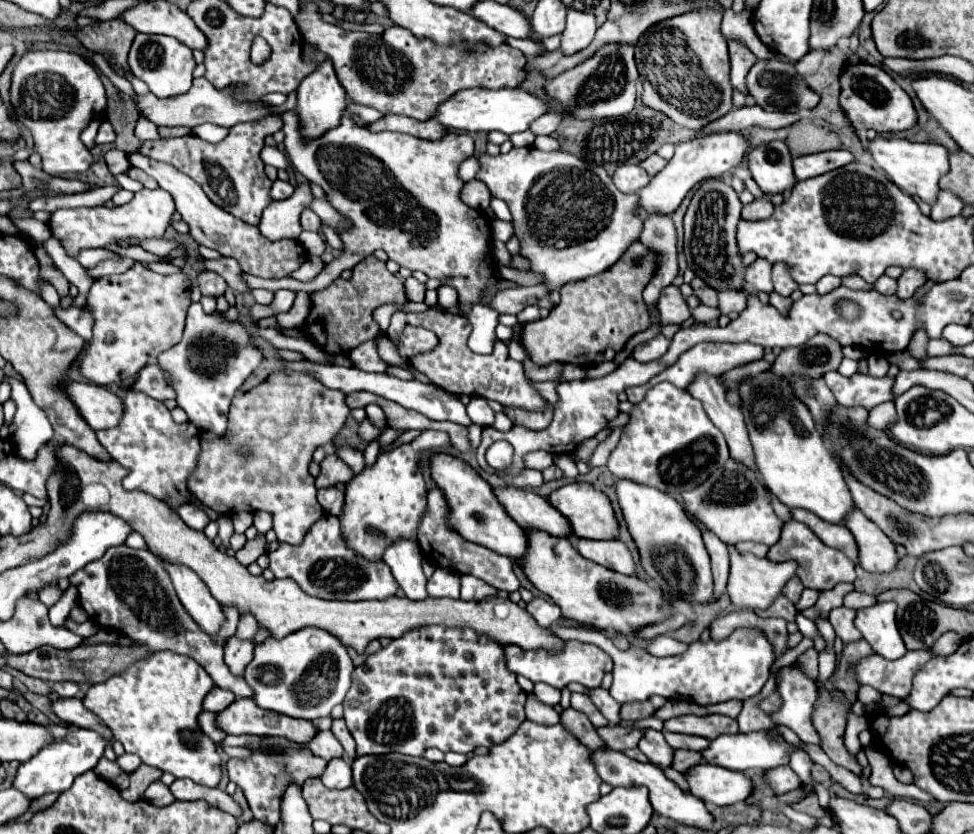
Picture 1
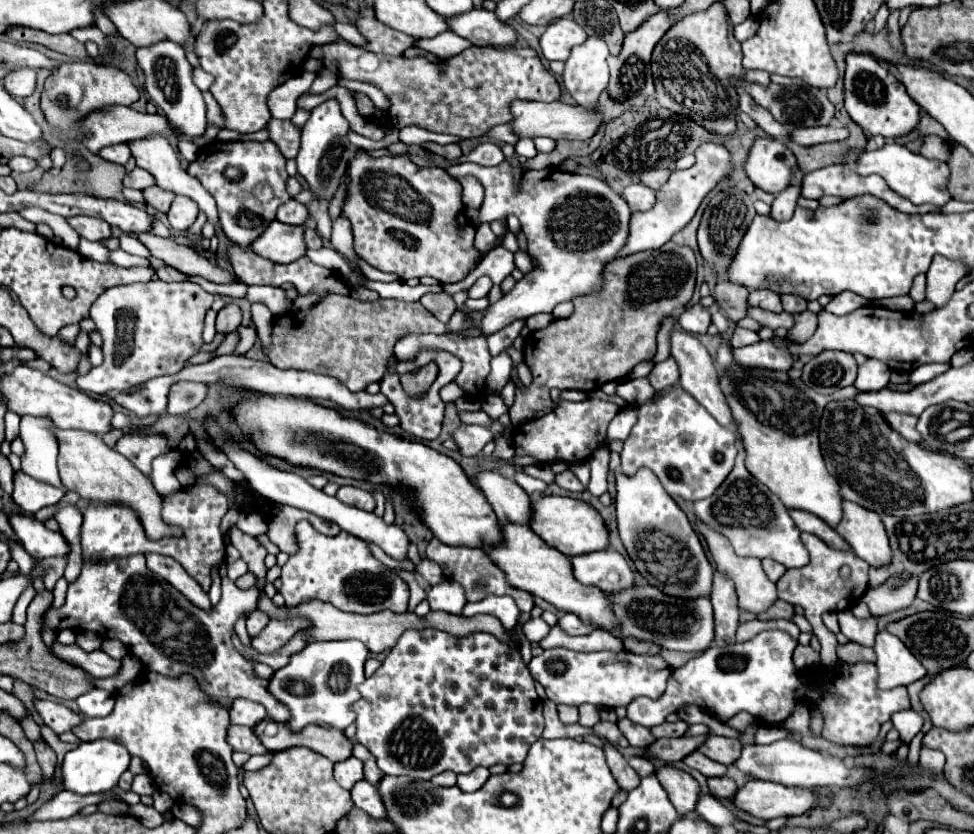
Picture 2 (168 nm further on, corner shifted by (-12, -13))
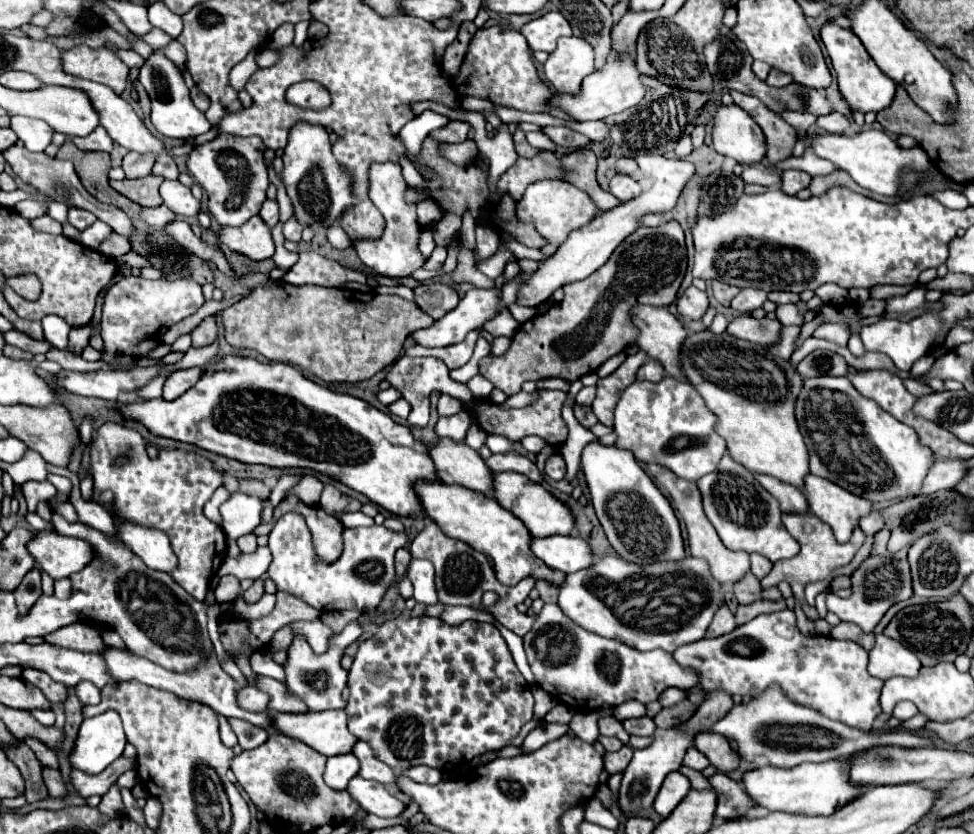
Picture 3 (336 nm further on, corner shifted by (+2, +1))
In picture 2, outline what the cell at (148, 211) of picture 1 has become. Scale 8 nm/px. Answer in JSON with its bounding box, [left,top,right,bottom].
[166,195,198,231]

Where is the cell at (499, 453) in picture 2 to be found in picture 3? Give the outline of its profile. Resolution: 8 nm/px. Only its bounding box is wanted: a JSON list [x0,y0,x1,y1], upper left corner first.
[485,435,537,463]

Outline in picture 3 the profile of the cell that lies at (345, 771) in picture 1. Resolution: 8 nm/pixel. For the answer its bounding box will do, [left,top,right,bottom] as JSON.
[350,775,406,817]

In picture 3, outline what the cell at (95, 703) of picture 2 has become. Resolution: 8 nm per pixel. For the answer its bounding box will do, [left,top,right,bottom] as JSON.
[76,681,100,705]

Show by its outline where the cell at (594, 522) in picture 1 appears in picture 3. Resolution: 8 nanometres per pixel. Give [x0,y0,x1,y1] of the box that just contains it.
[492,473,574,537]

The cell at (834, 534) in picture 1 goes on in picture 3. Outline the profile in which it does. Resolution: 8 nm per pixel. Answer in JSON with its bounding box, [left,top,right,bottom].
[754,473,808,513]

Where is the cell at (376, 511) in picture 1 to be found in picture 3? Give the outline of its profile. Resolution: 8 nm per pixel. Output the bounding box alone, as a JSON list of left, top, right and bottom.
[504,391,538,407]

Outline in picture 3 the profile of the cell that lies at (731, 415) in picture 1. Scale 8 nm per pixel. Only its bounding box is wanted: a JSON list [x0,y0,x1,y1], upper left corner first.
[630,305,686,379]

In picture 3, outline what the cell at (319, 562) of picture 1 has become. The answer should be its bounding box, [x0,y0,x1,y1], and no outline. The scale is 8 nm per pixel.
[268,513,410,611]

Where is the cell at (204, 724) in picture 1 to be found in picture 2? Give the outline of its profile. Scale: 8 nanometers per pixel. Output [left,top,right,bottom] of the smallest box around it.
[228,725,268,755]

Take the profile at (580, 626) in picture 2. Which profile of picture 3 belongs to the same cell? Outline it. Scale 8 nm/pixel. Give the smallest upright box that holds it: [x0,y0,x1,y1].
[558,555,726,653]

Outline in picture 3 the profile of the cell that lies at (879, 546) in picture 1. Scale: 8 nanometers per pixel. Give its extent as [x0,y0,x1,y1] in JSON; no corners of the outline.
[804,473,872,541]

